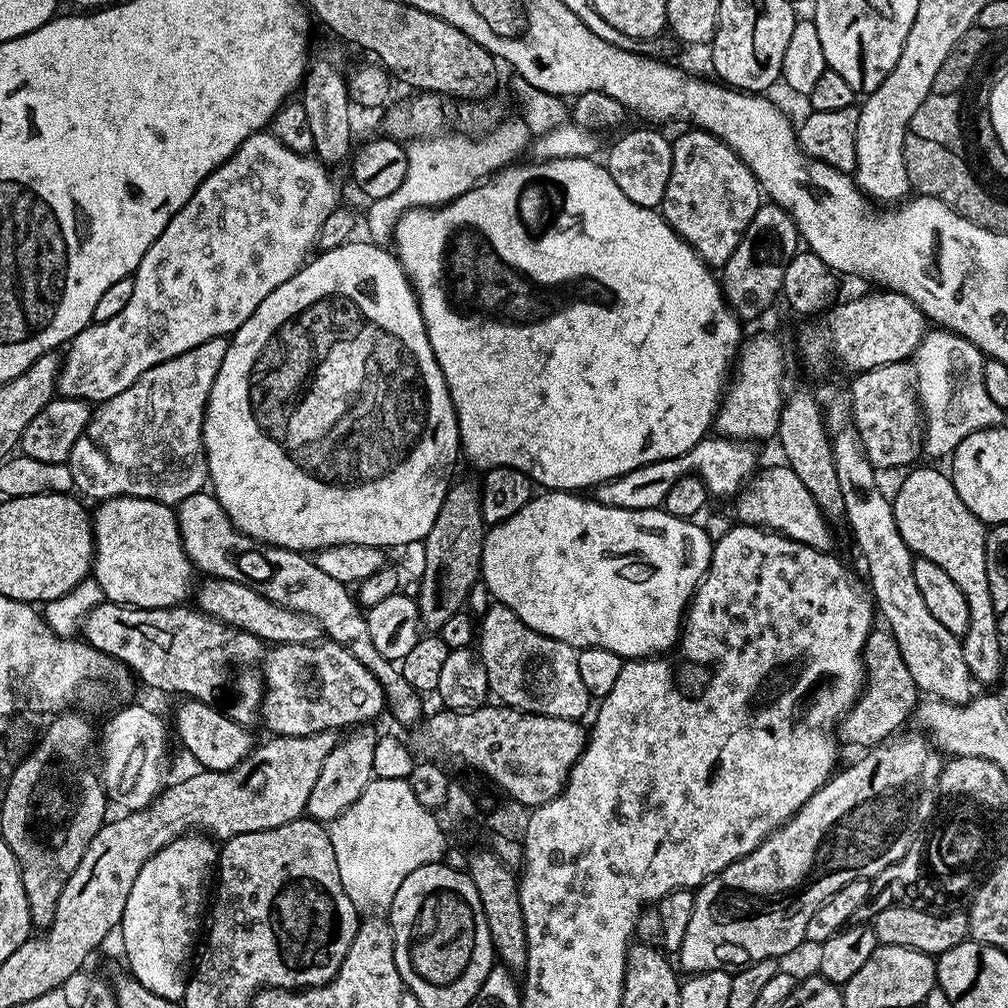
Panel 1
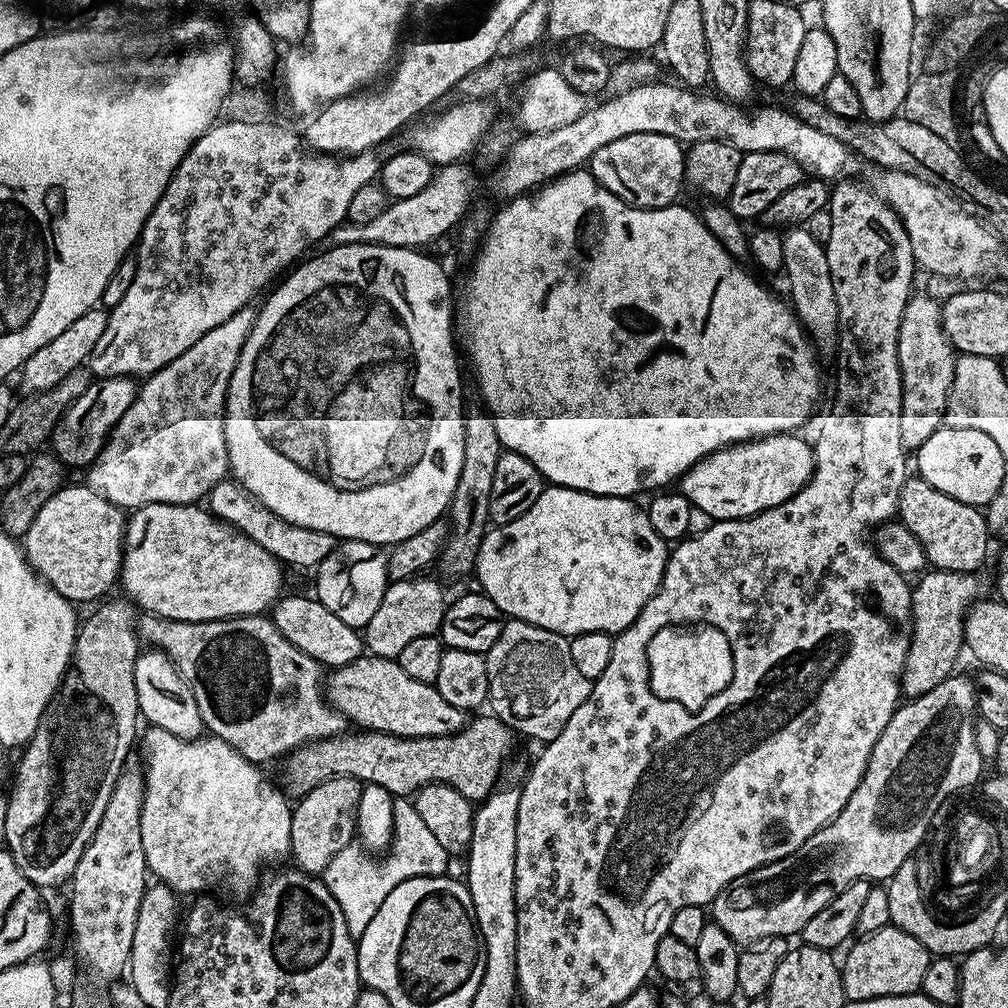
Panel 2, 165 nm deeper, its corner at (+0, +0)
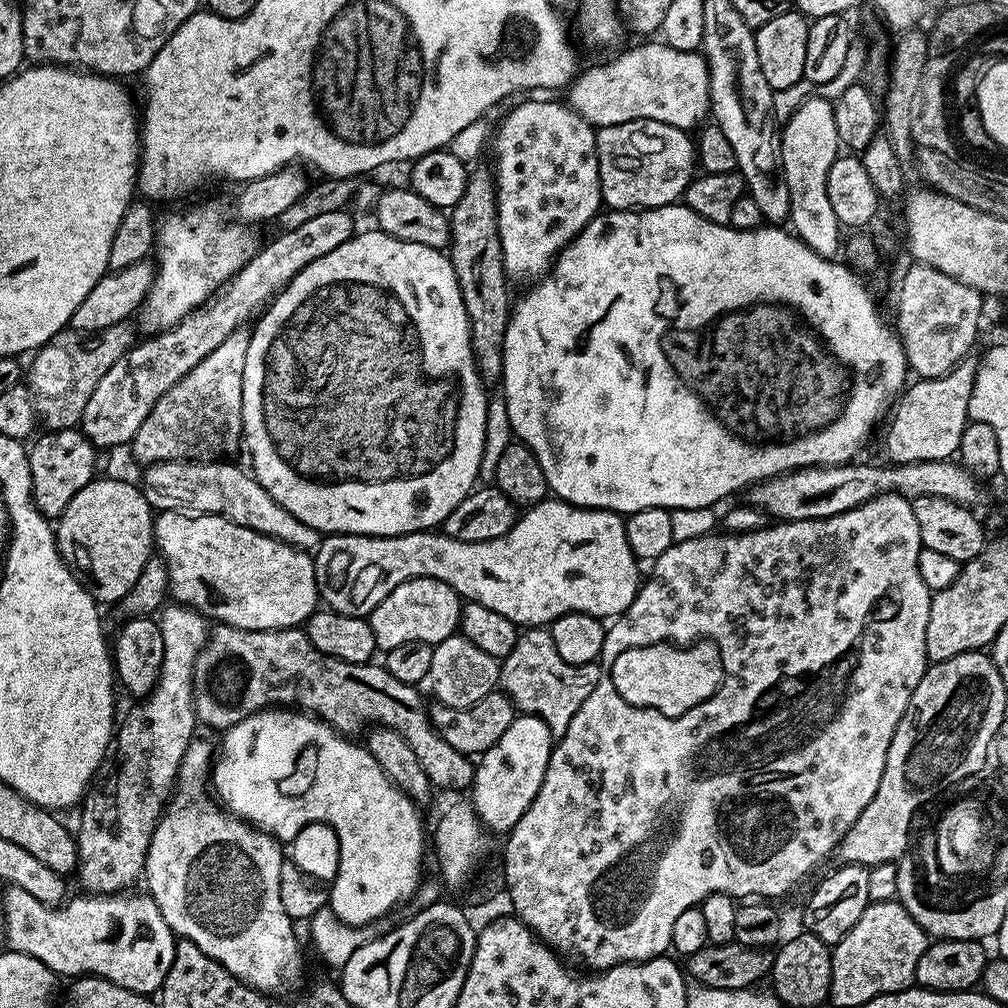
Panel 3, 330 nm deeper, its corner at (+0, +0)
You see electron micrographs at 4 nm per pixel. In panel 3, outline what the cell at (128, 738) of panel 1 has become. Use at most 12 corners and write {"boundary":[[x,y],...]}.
{"boundary":[[194,738],[142,880],[166,926],[265,994],[304,956],[281,841],[204,804]]}

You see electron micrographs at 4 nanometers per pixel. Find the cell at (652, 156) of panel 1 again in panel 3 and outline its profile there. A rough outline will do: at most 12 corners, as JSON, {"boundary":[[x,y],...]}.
{"boundary":[[599,129],[600,198],[612,210],[677,203],[698,164],[685,129]]}

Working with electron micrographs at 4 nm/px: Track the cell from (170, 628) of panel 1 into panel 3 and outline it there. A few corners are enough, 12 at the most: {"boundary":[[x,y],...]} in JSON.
{"boundary":[[300,626],[213,627],[196,719],[227,730],[295,705],[345,738],[402,734],[433,789],[473,761],[383,663],[322,654]]}

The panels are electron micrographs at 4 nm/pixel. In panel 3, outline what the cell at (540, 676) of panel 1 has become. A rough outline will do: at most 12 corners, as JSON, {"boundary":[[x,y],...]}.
{"boundary":[[544,626],[521,631],[499,687],[553,741],[602,679]]}

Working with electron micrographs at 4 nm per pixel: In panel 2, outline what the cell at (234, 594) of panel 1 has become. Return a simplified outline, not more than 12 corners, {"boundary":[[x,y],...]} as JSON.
{"boundary":[[284,594],[270,618],[328,670],[365,655],[363,635],[320,600]]}

